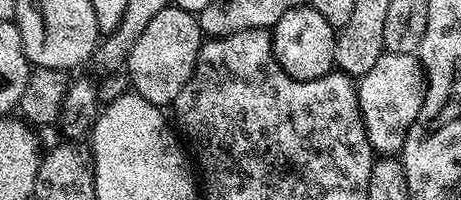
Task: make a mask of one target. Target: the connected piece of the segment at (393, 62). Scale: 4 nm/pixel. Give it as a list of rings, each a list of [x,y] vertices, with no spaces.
[[[383,52],[382,57],[357,81],[360,114],[368,134],[368,142],[378,154],[398,154],[404,146],[404,138],[420,114],[420,106],[426,93],[426,77],[422,61],[415,53],[396,54]]]

